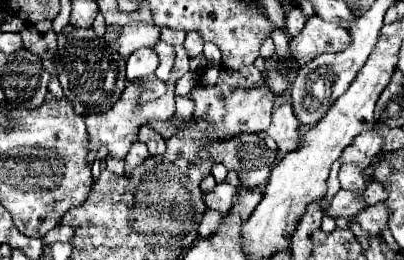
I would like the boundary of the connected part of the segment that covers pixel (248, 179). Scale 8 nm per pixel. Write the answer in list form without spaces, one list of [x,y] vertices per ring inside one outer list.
[[[234,135],[200,149],[200,157],[214,159],[238,173],[242,187],[254,189],[268,183],[268,173],[276,163],[276,151],[268,149],[260,135]]]

